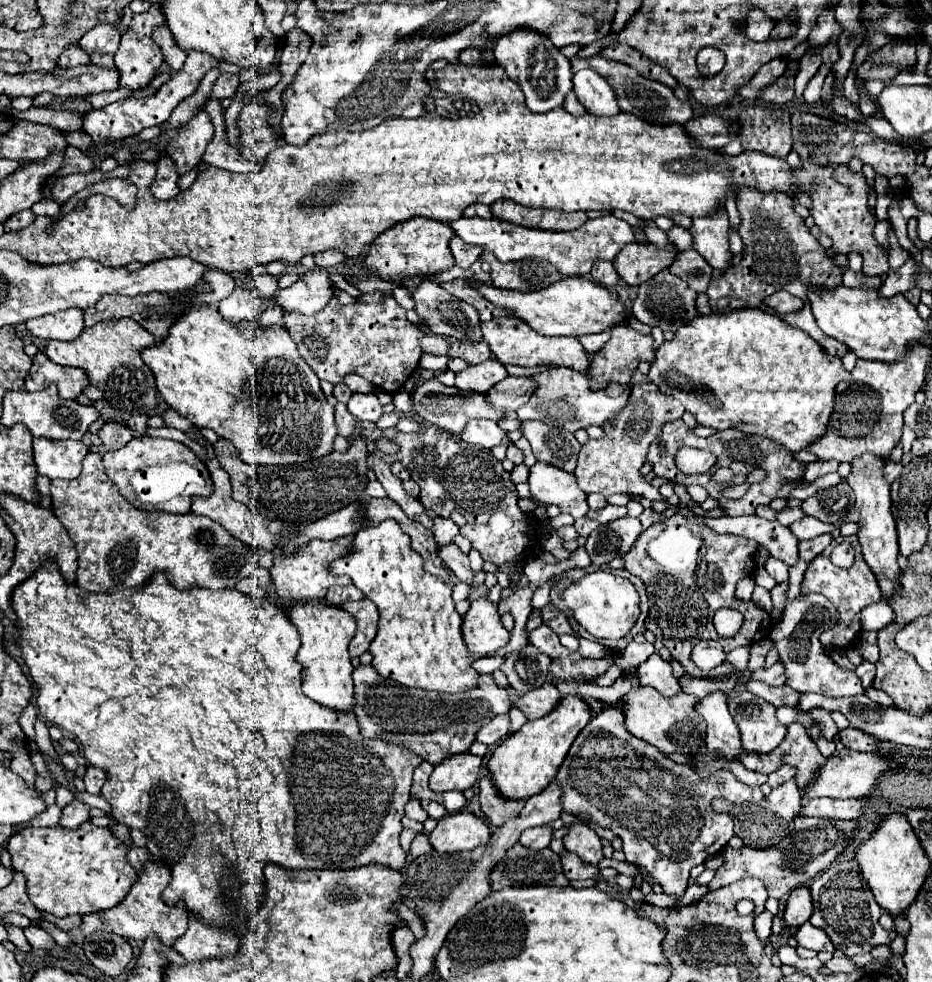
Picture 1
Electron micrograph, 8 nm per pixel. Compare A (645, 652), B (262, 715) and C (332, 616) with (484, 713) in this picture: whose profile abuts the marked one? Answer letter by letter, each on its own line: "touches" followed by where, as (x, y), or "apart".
A: apart
B: touches (385, 740)
C: touches (354, 691)

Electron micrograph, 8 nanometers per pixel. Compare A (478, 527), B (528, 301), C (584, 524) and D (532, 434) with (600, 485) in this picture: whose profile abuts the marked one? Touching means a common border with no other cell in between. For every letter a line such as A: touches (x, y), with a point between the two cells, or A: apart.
A: apart
B: apart
C: apart
D: touches (577, 458)

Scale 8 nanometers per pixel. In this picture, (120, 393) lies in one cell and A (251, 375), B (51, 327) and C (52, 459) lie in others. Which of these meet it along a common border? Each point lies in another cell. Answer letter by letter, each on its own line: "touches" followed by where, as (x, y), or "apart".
A: touches (148, 366)
B: touches (67, 340)
C: apart

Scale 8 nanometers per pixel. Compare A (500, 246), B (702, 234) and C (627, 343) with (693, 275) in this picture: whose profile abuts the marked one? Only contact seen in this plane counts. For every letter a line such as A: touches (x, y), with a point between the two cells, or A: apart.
A: apart
B: touches (703, 257)
C: apart

